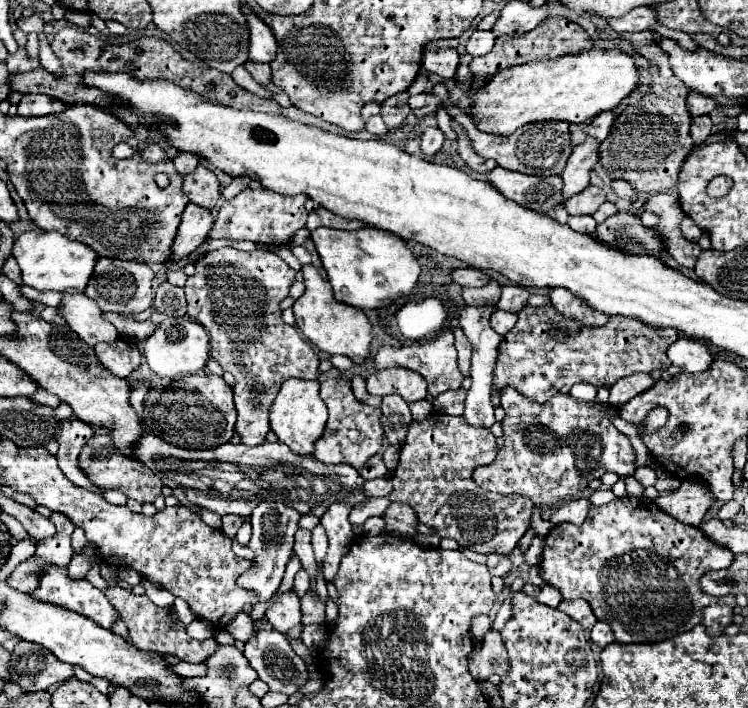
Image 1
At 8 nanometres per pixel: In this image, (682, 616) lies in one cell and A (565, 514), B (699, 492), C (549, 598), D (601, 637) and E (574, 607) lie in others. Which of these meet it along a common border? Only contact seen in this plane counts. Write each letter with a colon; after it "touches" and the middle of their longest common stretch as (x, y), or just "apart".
A: touches (575, 523)
B: touches (674, 517)
C: touches (556, 589)
D: touches (609, 627)
E: touches (587, 603)

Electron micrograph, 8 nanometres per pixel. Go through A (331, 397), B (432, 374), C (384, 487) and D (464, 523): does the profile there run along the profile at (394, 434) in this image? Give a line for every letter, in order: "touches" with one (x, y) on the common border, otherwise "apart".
A: touches (380, 420)
B: apart
C: apart
D: touches (406, 435)

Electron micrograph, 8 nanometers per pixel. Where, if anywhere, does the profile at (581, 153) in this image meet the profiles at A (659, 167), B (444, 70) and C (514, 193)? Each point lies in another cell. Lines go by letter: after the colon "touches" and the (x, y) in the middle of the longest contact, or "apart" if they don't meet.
A: touches (598, 152)
B: apart
C: touches (561, 188)

